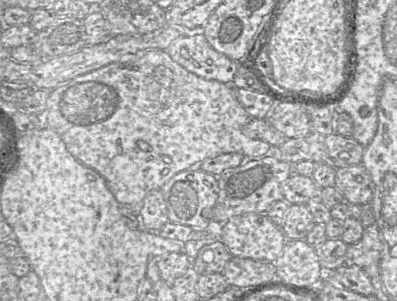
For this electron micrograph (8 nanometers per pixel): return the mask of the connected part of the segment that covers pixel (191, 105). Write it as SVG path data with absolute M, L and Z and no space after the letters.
M149 49L138 51L122 57L119 61L110 63L95 71L77 76L70 81L50 91L47 99L47 107L40 116L42 122L54 130L63 140L67 150L83 165L98 172L106 181L108 188L119 204L131 209L135 215L140 215L143 200L152 190L160 188L176 174L189 169L193 165L200 165L200 162L214 158L220 154L237 152L243 154L246 159L258 159L271 152L272 146L259 139L248 137L243 132L243 127L252 118L243 106L239 103L232 85L217 80L204 79L175 62L169 54L162 49Z

